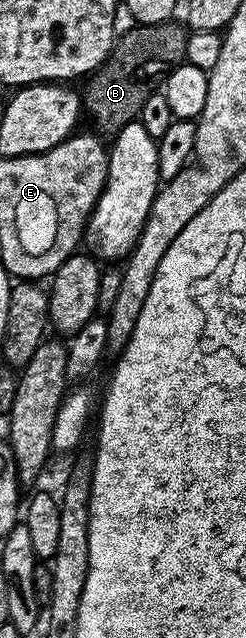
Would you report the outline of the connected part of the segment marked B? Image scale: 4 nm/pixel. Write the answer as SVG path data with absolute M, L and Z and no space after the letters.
M176 22L136 24L113 43L108 57L87 77L88 85L82 88L82 108L92 119L91 127L97 133L115 134L133 123L139 117L142 106L146 106L146 98L163 85L164 77L179 64L185 63L188 32L181 28Z

